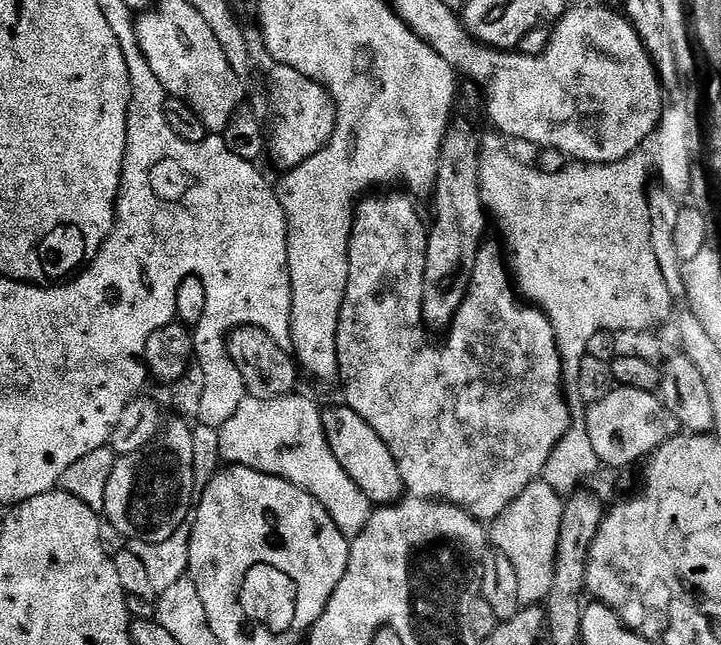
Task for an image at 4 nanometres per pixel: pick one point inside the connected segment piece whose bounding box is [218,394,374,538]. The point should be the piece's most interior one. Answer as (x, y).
(284, 437)

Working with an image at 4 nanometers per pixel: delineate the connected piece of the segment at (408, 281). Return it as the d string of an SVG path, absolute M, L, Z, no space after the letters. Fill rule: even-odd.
M384 190L379 194L365 195L354 212L352 237L348 239L348 285L336 331L336 349L340 363L338 380L339 383L344 383L343 403L350 410L354 410L358 418L366 418L366 422L374 426L378 438L386 442L390 454L394 454L394 462L398 462L398 474L402 474L405 489L411 495L423 500L443 500L445 504L453 504L466 510L475 520L493 522L528 486L543 477L546 462L550 462L550 454L554 454L554 448L558 446L558 442L562 442L566 430L572 425L572 410L568 407L566 399L564 367L560 361L556 331L544 312L518 299L509 265L502 255L501 245L484 242L481 243L480 252L476 255L472 282L468 286L468 296L464 300L464 306L453 318L452 327L447 329L445 336L448 337L445 338L444 344L435 344L428 337L430 332L422 314L424 259L428 245L426 220L416 213L415 202L417 201L411 195L396 191L400 190Z

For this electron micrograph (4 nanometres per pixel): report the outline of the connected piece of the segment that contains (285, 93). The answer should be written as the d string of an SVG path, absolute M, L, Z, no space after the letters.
M276 64L275 66L272 66L272 69L268 72L268 100L272 103L272 136L270 132L270 139L266 144L266 152L268 156L272 155L272 164L274 167L280 168L279 170L287 170L289 168L302 166L302 162L306 162L310 158L314 158L325 146L328 145L330 138L336 129L336 107L334 106L334 102L330 98L328 91L325 90L318 82L314 82L310 78L306 78L306 74L302 74L297 70L297 68L291 68L285 64Z

